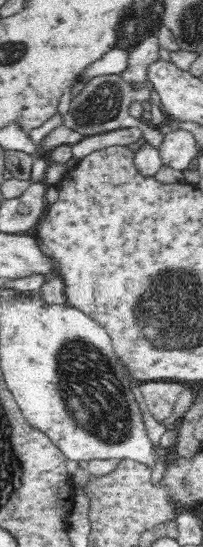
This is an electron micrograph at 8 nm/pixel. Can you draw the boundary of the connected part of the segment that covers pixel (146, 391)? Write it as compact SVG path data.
M164 380L139 383L138 386L150 414L161 424L172 415L177 398L184 389L180 383L166 383Z

